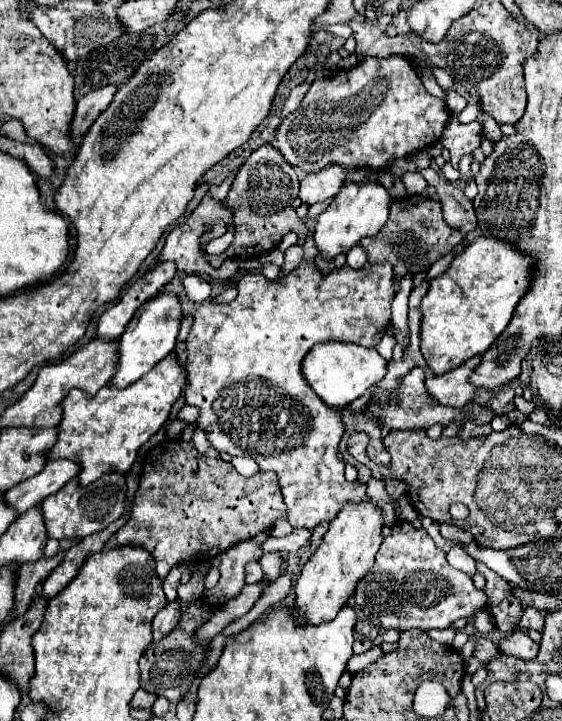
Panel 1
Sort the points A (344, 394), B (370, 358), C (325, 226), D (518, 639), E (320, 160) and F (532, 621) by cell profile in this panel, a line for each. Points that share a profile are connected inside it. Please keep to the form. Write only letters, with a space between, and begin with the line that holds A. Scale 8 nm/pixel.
A B
C
D
E
F

